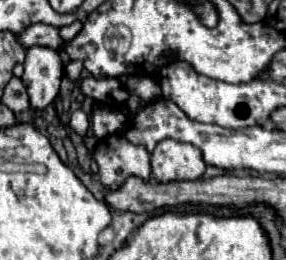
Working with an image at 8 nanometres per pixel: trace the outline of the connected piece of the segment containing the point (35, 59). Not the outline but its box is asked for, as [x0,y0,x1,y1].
[22,46,64,116]

